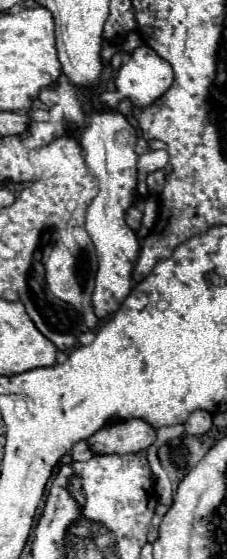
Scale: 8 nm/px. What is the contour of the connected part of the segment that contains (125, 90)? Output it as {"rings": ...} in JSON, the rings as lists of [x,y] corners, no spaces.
{"rings":[[[143,45],[119,69],[119,75],[117,75],[117,93],[121,97],[131,99],[133,105],[145,107],[149,103],[153,103],[157,97],[161,97],[171,87],[171,83],[173,83],[173,69],[171,69],[171,65],[167,61],[163,61],[151,47]]]}

